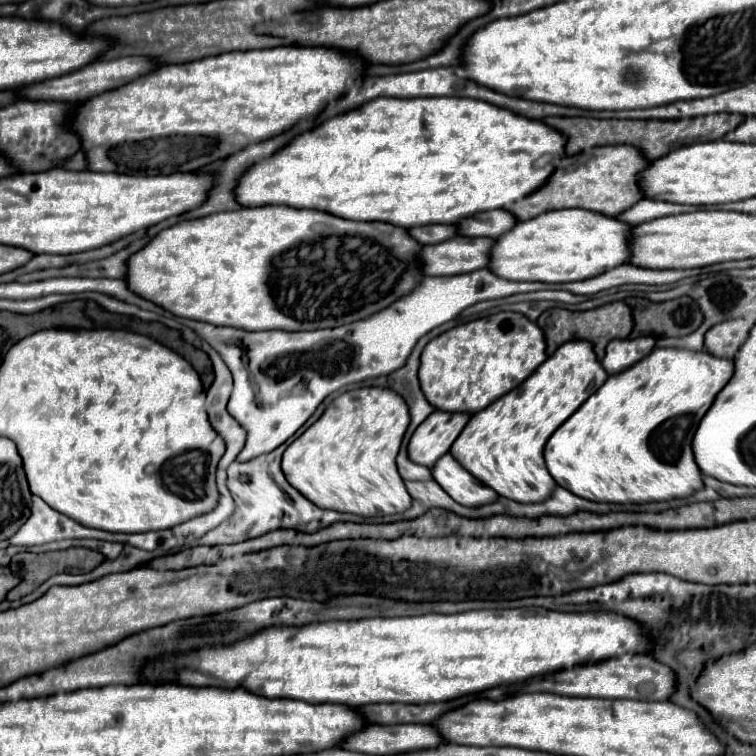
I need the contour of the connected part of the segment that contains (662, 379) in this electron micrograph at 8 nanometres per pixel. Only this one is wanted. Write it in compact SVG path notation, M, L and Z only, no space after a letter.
M655 347L653 353L649 353L649 357L637 361L637 365L631 365L629 369L617 373L617 375L609 375L609 379L551 435L551 439L545 445L545 463L549 467L549 473L553 475L553 479L567 487L571 493L591 499L591 501L609 501L609 503L647 503L647 501L667 501L667 499L679 499L679 497L689 497L695 491L703 489L703 473L699 469L699 465L695 463L693 457L693 449L691 449L691 441L695 435L695 429L699 427L699 421L703 419L703 415L709 411L709 407L713 405L717 393L729 383L729 379L733 377L735 365L733 359L723 359L723 357L715 357L707 351L691 351L691 349L679 349L679 347Z

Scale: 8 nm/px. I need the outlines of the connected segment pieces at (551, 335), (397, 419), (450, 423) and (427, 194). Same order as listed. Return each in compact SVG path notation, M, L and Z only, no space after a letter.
M613 301L607 303L603 307L591 309L591 311L567 311L567 309L547 309L539 315L537 325L541 327L541 331L545 333L545 341L547 341L547 353L551 355L561 343L569 341L569 339L585 339L593 343L593 349L597 353L597 357L601 359L605 355L605 347L611 339L625 339L631 329L633 329L633 319L631 319L631 309L623 303L623 301Z
M361 387L347 391L333 401L325 413L301 437L297 437L283 453L283 471L287 481L307 499L323 509L357 513L363 517L403 513L411 507L409 491L397 469L397 455L409 427L409 407L397 393L385 387Z
M435 411L429 415L413 433L409 441L409 457L411 461L433 467L439 457L443 457L453 441L459 437L461 429L469 423L469 413L441 413Z
M379 97L373 99L359 109L353 109L349 113L337 115L333 119L327 119L313 131L307 131L299 137L295 137L287 147L271 155L269 159L253 165L245 177L241 177L235 193L237 201L243 207L261 207L261 205L289 205L289 207L303 207L303 209L321 209L331 215L339 215L343 219L355 219L355 221L389 221L393 225L411 229L413 225L431 225L431 223L457 223L469 215L501 209L511 205L513 201L519 201L521 197L527 197L529 193L535 193L539 185L545 185L545 181L553 175L557 165L565 157L565 137L557 133L557 129L549 129L541 121L533 121L529 117L517 117L517 113L509 113L509 109L501 109L497 105L489 105L485 101L467 99L467 97L417 97L417 99L393 99L393 97Z

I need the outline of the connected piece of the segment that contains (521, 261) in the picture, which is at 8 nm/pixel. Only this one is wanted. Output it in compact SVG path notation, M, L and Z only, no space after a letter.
M589 209L547 211L501 235L493 247L489 267L511 281L567 283L589 279L629 261L631 231L633 225Z

